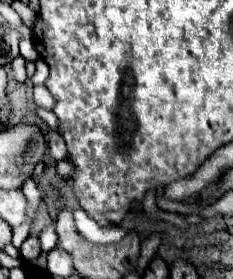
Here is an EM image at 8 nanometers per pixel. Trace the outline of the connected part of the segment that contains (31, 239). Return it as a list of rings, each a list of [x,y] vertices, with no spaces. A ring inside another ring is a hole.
[[[28,236],[26,240],[24,240],[24,244],[20,246],[20,254],[22,254],[22,258],[26,260],[26,262],[34,262],[38,256],[40,256],[40,240],[36,238],[36,236]]]

